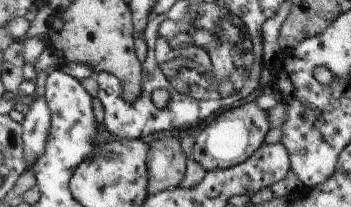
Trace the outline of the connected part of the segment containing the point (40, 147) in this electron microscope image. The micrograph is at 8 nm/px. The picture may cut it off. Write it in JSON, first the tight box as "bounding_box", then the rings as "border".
{"bounding_box":[21,97,51,171],"border":[[[45,97],[36,98],[29,107],[28,112],[25,114],[24,120],[21,122],[23,126],[23,155],[27,162],[28,168],[26,171],[31,170],[33,164],[43,155],[46,148],[46,143],[51,131],[51,112],[46,102]]]}

